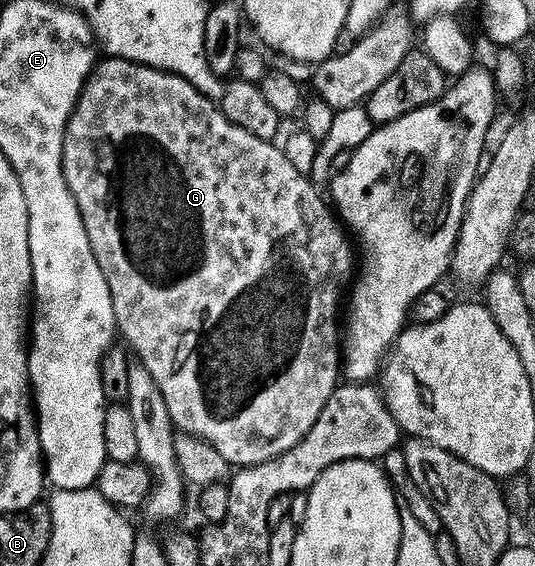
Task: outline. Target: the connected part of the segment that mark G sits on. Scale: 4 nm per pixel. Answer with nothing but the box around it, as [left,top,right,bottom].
[63,56,355,468]

